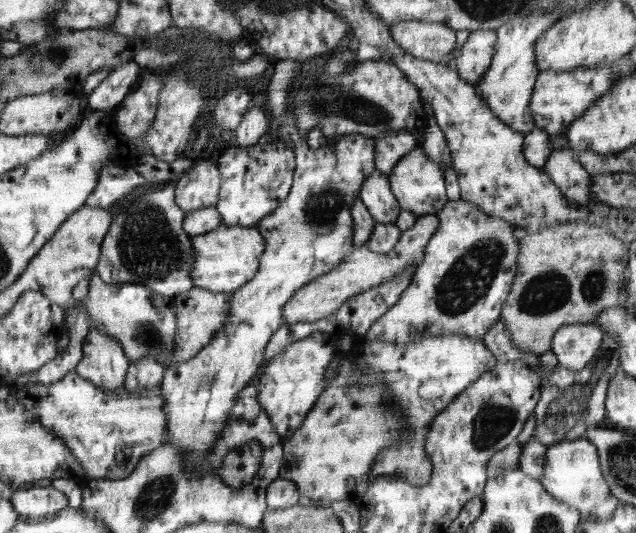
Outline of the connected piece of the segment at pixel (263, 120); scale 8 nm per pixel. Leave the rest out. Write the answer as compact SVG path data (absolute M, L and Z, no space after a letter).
M249 107L239 126L233 130L235 140L240 147L250 147L257 144L259 138L268 129L270 116L266 107Z

